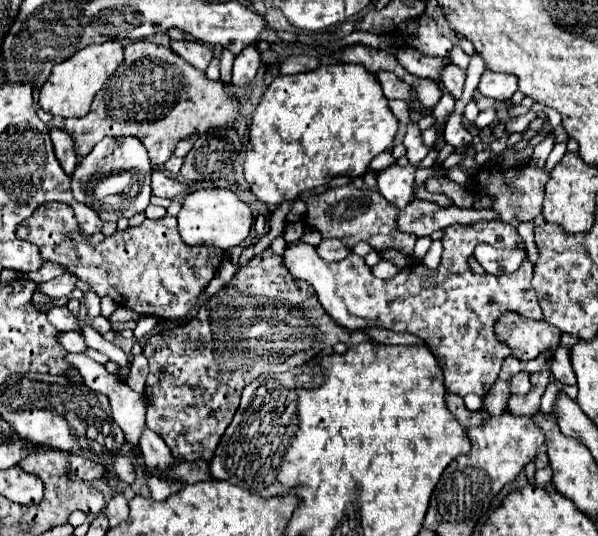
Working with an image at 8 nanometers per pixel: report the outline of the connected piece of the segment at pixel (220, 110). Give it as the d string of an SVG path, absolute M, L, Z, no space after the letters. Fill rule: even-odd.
M138 40L124 48L124 62L96 94L90 112L82 118L66 118L62 130L72 136L78 158L88 156L104 136L134 136L146 146L152 166L160 166L172 158L180 140L234 122L238 108L222 82L208 80L206 72L184 62L168 46Z

